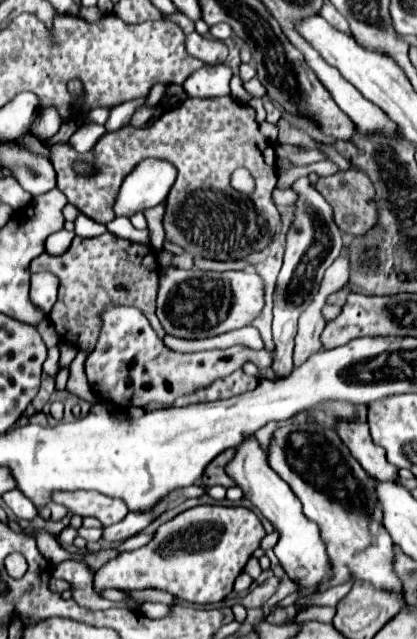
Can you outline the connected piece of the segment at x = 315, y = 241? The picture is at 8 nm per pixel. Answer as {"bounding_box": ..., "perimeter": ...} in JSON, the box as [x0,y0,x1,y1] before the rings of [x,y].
{"bounding_box":[274,177,342,376],"perimeter":[[[302,177],[295,181],[292,189],[298,192],[296,202],[296,220],[288,232],[286,238],[286,254],[284,254],[284,266],[278,274],[276,292],[274,292],[274,372],[286,376],[292,372],[292,348],[298,328],[300,314],[310,306],[314,300],[314,294],[318,292],[320,280],[326,272],[326,268],[336,260],[336,256],[342,250],[342,232],[332,220],[332,208],[326,204],[320,192],[316,192],[308,177]]]}

